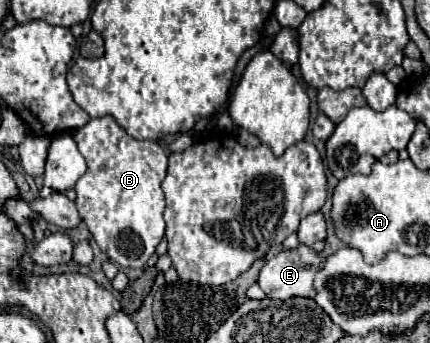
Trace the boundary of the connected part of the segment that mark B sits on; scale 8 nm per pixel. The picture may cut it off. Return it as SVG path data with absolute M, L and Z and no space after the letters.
M110 115L92 117L74 133L88 171L76 181L76 205L98 247L118 265L142 269L156 245L164 237L162 179L166 177L168 157L156 141L130 137Z

